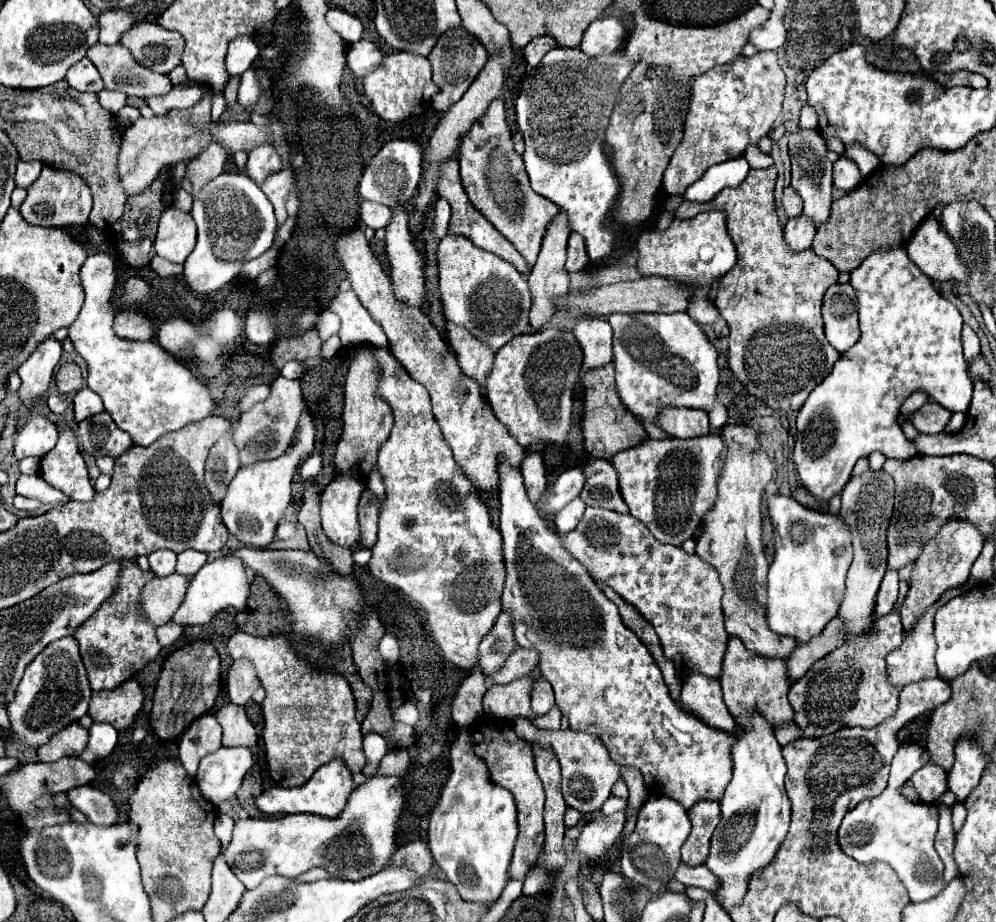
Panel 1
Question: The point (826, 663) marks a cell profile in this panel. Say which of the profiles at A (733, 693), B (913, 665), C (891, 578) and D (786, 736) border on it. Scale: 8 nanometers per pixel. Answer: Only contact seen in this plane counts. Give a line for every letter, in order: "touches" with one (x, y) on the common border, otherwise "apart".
A: touches (790, 703)
B: touches (886, 664)
C: touches (885, 614)
D: touches (800, 729)

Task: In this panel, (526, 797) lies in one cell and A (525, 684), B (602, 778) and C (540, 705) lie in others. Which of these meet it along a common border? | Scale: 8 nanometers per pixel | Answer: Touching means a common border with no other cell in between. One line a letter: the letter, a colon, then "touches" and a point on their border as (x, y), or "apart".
A: touches (496, 718)
B: touches (518, 735)
C: apart

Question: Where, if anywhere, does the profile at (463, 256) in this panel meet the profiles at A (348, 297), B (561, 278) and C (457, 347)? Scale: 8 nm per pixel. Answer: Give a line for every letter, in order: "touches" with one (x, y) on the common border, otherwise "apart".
A: apart
B: touches (530, 302)
C: touches (471, 333)

